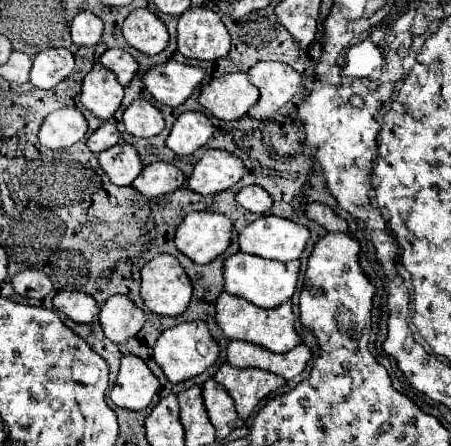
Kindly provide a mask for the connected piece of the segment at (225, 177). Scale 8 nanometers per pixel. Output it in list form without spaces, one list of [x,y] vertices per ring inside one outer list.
[[[207,150],[195,164],[187,186],[199,194],[215,194],[235,186],[245,172],[243,160],[235,154],[227,150]]]

